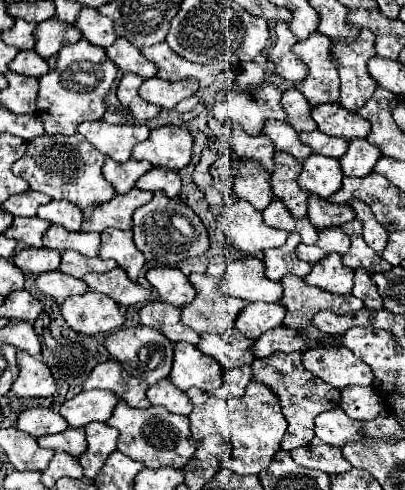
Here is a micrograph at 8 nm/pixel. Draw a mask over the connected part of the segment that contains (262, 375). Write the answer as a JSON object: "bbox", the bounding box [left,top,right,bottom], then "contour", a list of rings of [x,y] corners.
{"bbox":[251,354,339,452],"contour":[[[271,354],[267,358],[257,358],[251,364],[251,368],[253,368],[253,380],[265,384],[281,402],[281,412],[289,422],[289,428],[281,440],[281,448],[285,452],[305,446],[315,436],[313,434],[315,416],[339,406],[339,390],[335,390],[335,386],[327,386],[325,382],[319,382],[319,378],[307,372],[303,368],[301,354]]]}

